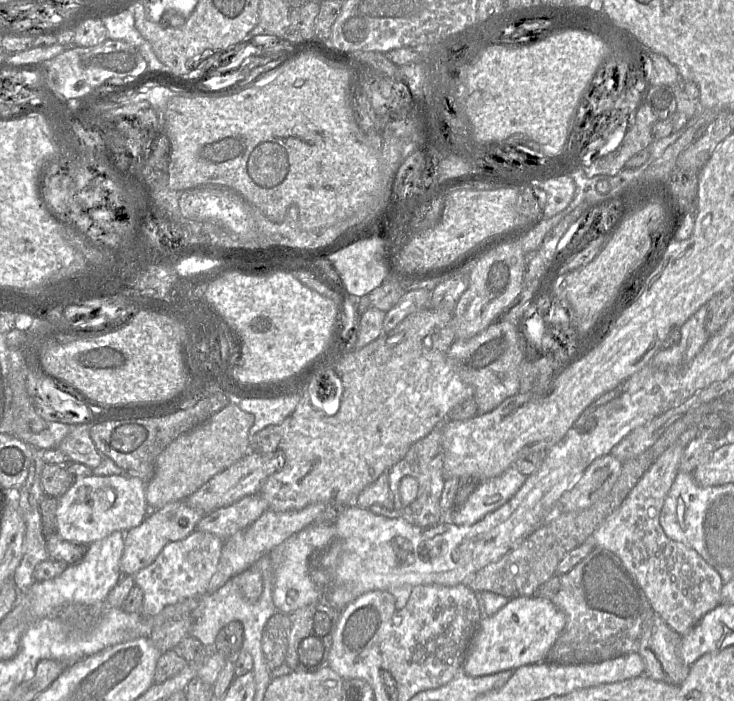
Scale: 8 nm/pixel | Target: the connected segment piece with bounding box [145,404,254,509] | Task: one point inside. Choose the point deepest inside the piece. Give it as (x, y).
(193, 458)

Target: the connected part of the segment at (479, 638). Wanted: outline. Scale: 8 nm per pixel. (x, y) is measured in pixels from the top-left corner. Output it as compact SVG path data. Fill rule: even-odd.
M537 595L511 598L494 615L480 620L462 669L467 675L478 677L543 662L565 625L565 614L548 599Z

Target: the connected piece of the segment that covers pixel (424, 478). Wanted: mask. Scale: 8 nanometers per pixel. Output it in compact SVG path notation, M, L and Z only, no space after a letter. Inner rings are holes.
M445 423L437 426L426 437L415 442L409 448L404 458L387 471L389 475L389 489L393 497L393 507L388 509L382 505L374 504L369 508L373 514L393 519L404 518L418 527L430 527L442 522L440 499L444 487L444 474L441 436L444 425ZM406 476L413 477L418 483L416 499L408 506L402 503L399 493L400 482Z

